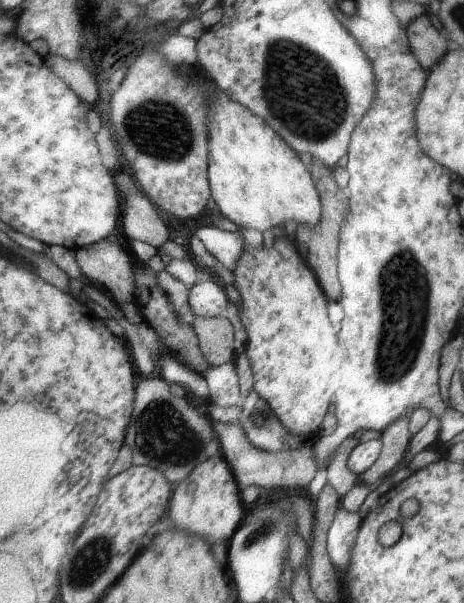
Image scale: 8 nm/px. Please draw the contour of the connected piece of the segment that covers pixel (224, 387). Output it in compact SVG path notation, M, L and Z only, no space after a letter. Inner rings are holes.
M234 360L218 366L210 366L200 374L208 383L213 405L224 408L240 405L240 385Z

